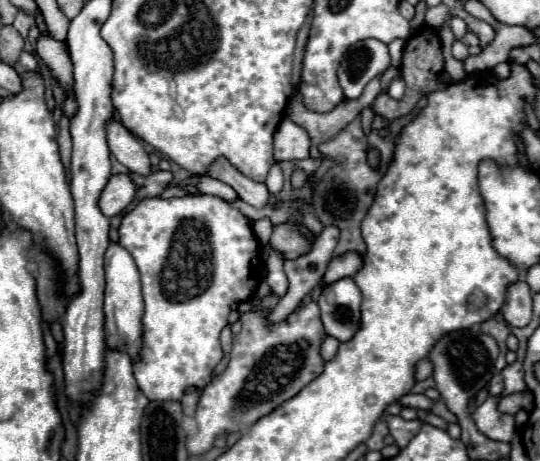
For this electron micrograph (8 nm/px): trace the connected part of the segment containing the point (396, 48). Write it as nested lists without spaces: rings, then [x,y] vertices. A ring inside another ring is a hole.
[[[395,39],[395,41],[391,41],[391,43],[389,43],[391,65],[395,65],[395,67],[399,67],[399,63],[401,63],[401,55],[403,55],[403,45],[405,45],[405,41],[403,41],[403,39]]]

